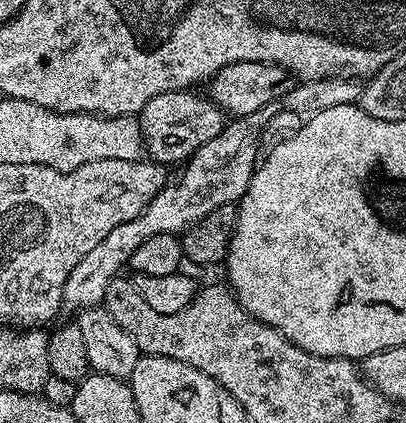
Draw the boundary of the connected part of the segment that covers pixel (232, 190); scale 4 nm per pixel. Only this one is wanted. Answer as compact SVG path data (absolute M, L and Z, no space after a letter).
M344 77L302 81L284 94L281 101L268 103L268 107L260 107L260 111L252 111L252 115L247 117L233 118L222 133L212 139L212 143L204 143L204 147L194 152L183 168L187 169L175 181L174 178L167 180L161 193L148 203L148 207L144 207L140 216L108 231L108 235L104 235L104 239L100 239L100 243L96 243L96 247L92 247L92 251L88 251L88 255L84 255L80 263L76 263L76 267L72 267L72 275L68 275L62 292L62 309L74 315L84 309L101 306L105 302L108 287L123 272L122 268L125 270L129 266L130 256L136 251L136 247L140 247L140 243L152 239L152 235L181 235L191 225L204 219L208 211L241 201L260 161L258 136L282 107L291 109L294 113L313 115L328 111L328 107L355 104L361 98L362 90L363 86L357 80Z

